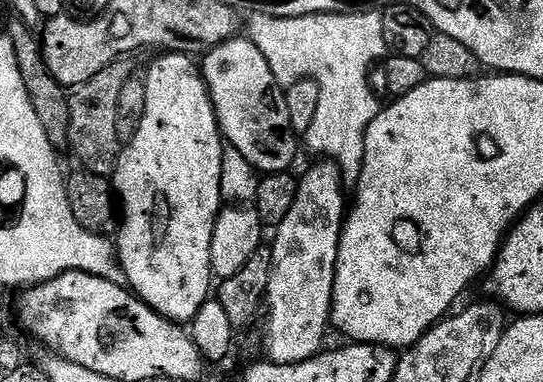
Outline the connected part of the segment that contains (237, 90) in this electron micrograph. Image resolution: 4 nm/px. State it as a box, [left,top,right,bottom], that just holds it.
[200,36,299,175]

